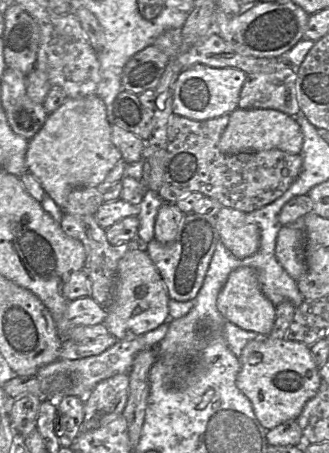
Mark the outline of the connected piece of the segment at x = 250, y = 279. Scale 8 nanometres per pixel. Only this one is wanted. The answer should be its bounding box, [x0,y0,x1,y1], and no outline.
[217,266,276,336]

